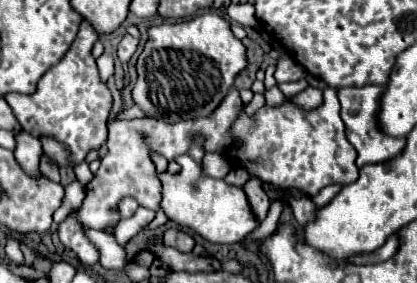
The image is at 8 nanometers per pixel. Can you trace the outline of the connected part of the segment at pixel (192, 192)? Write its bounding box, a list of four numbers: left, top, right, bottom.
[157,154,257,244]

